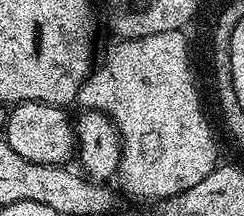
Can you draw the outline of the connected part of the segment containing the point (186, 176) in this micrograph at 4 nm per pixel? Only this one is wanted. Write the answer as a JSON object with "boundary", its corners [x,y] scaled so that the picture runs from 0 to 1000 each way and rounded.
{"boundary":[[[750,139],[684,144],[680,153],[631,153],[615,171],[566,171],[561,181],[512,181],[480,194],[480,218],[459,218],[443,236],[443,259],[426,278],[398,287],[381,306],[373,347],[344,370],[344,389],[320,412],[307,449],[316,481],[348,514],[410,514],[418,528],[459,551],[492,620],[496,727],[484,787],[484,829],[508,843],[508,866],[557,921],[689,921],[717,926],[725,903],[762,894],[762,875],[811,856],[828,819],[857,810],[893,764],[885,736],[885,644],[869,630],[869,588],[852,574],[852,551],[836,537],[836,495],[820,481],[820,440],[803,426],[803,366],[787,352],[787,273],[770,259],[770,181],[754,167]]]}

